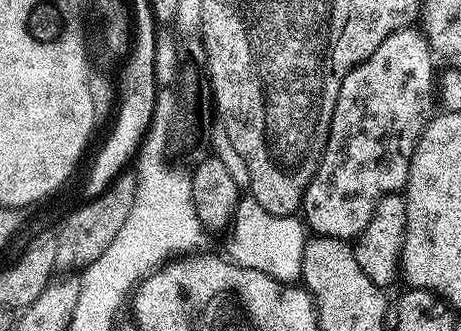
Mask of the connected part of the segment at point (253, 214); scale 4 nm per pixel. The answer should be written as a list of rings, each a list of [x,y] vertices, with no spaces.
[[[245,195],[237,202],[232,229],[233,234],[229,237],[230,258],[239,259],[244,268],[263,271],[282,283],[293,283],[300,278],[307,240],[307,229],[300,216],[271,215],[271,211],[263,211],[263,207],[259,207],[257,200]]]

